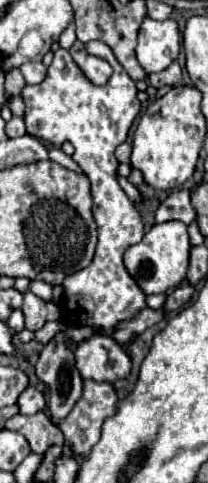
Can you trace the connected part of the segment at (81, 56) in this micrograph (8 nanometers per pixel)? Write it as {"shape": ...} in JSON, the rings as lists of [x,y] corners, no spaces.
{"shape":[[[76,40],[68,52],[70,52],[74,62],[80,66],[80,70],[86,74],[86,78],[92,84],[102,86],[102,84],[106,84],[110,80],[110,76],[112,76],[110,64],[106,60],[102,60],[102,58],[96,58],[96,56],[88,54],[86,46],[80,40]]]}

